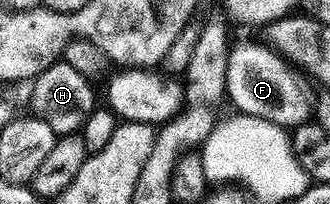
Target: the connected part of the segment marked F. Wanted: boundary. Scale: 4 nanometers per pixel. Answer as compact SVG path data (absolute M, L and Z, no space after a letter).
M234 42L230 46L225 73L227 99L237 106L234 108L240 114L259 117L286 129L310 122L310 104L305 104L305 93L298 87L296 77L289 73L286 60L276 50L262 43Z

